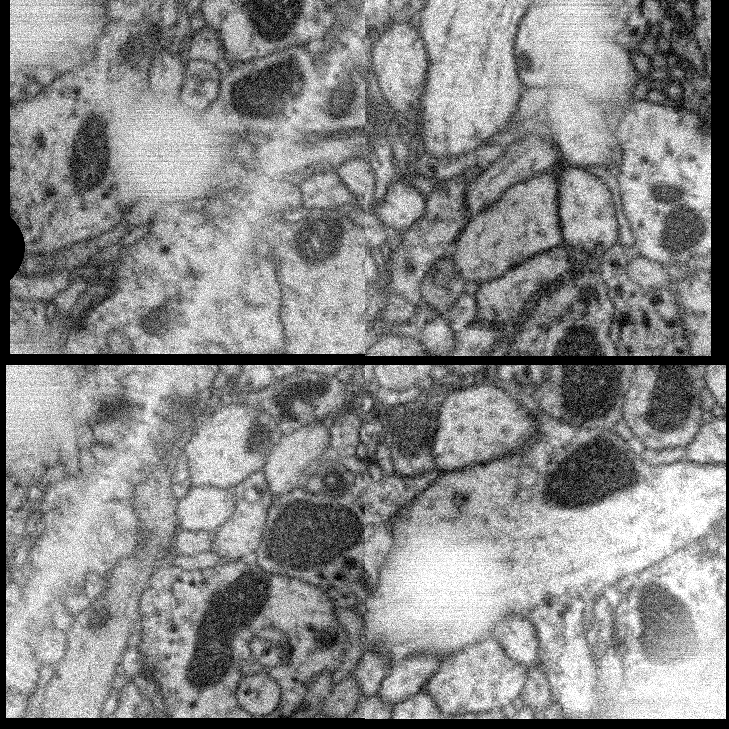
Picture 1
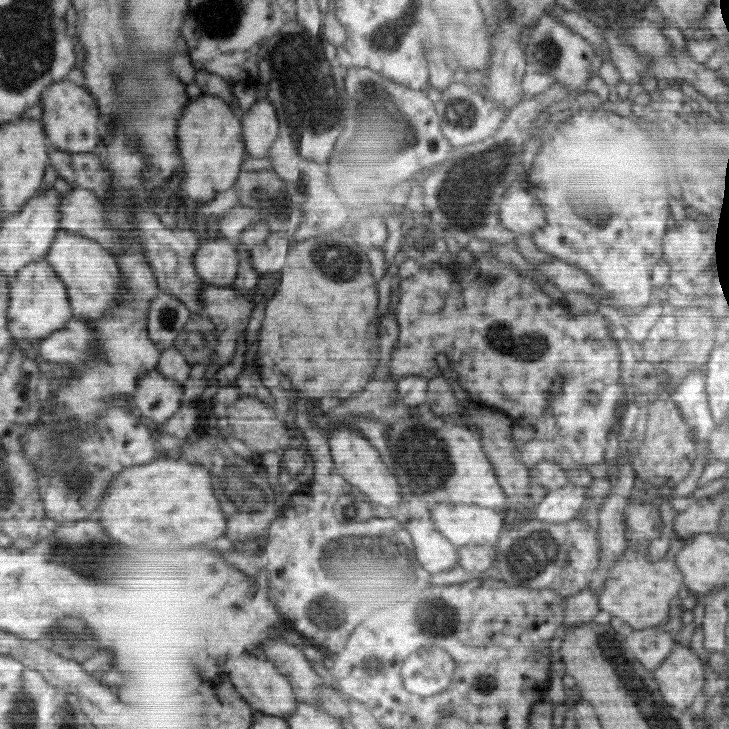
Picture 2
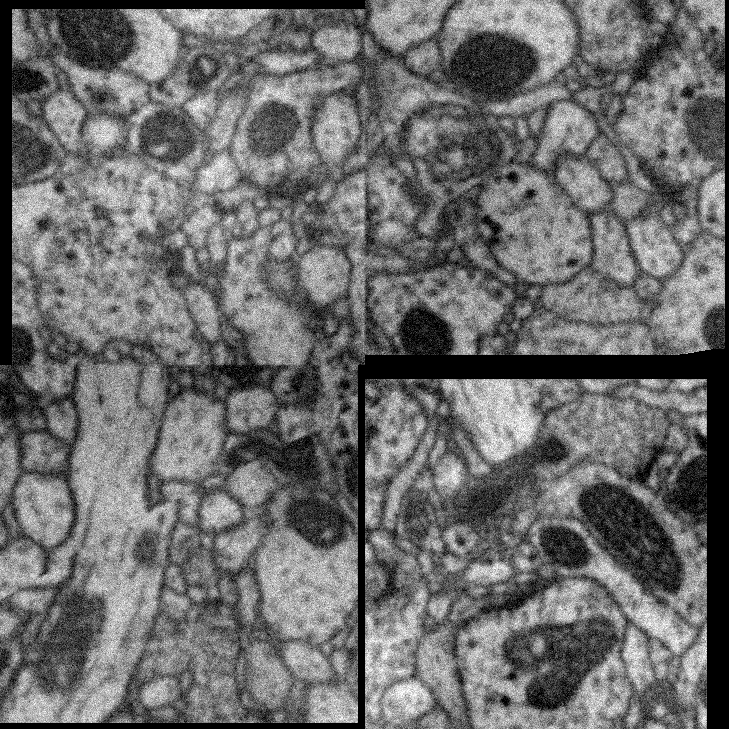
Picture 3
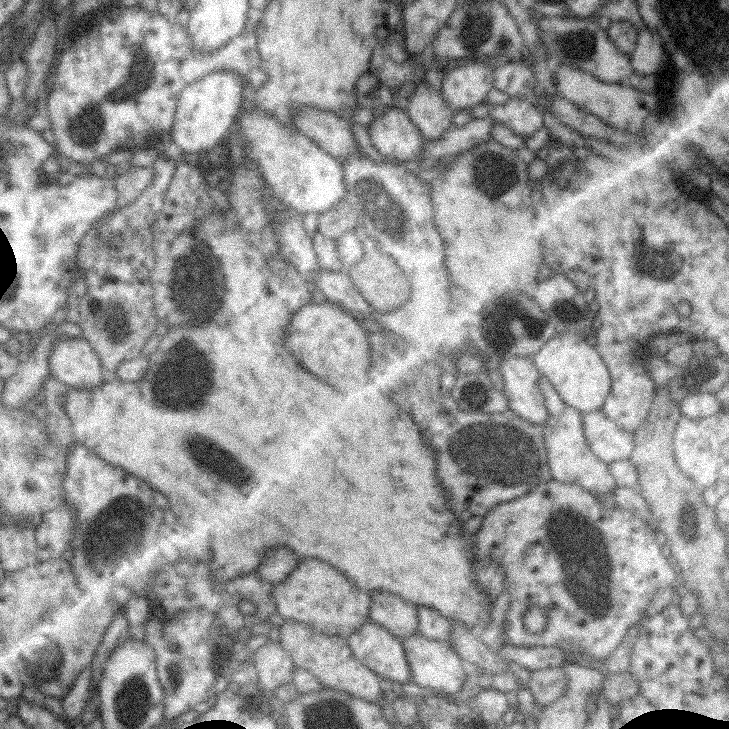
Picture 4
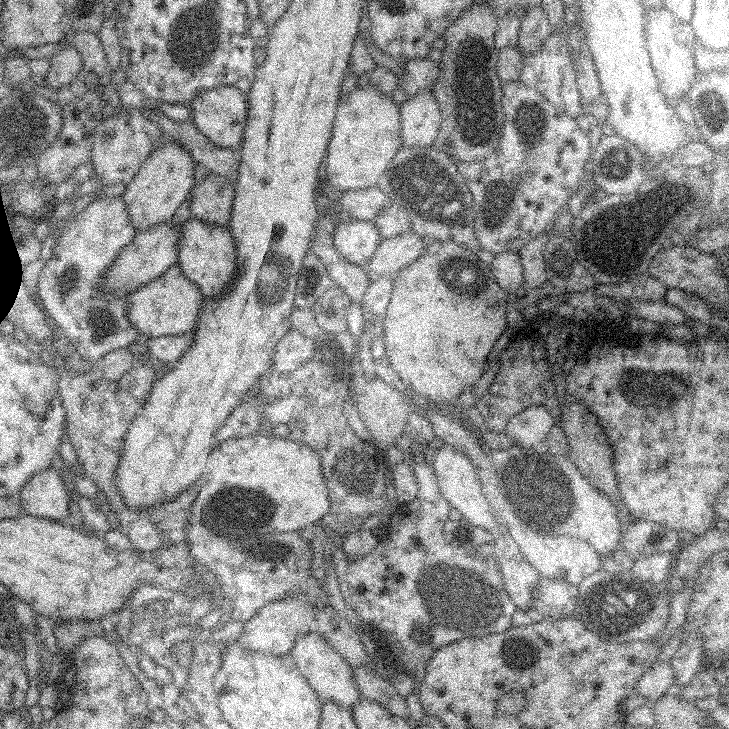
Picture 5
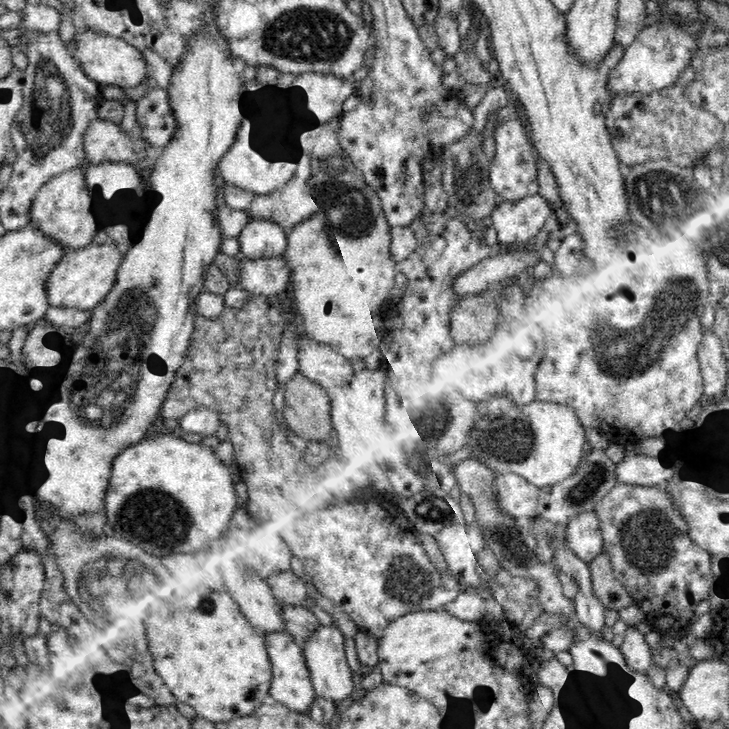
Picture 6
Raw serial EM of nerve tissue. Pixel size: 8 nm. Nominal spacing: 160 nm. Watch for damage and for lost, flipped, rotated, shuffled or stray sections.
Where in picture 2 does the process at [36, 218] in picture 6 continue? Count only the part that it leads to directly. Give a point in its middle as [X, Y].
[12, 172]

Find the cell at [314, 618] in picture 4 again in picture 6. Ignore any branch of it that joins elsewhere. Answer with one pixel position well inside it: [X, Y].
[209, 656]

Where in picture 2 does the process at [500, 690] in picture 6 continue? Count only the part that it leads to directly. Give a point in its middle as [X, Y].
[500, 636]

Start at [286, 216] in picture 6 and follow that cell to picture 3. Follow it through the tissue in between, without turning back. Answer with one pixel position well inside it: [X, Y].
[249, 481]

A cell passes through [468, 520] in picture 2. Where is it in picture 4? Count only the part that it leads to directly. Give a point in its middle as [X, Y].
[608, 440]

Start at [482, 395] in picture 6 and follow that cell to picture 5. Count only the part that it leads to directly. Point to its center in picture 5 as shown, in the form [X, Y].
[531, 427]

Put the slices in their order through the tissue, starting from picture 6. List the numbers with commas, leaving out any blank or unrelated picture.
6, 3, 5, 2, 1, 4

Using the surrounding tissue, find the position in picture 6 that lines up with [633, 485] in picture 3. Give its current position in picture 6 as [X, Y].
[694, 176]

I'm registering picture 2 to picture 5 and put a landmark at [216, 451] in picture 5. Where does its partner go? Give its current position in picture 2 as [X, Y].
[92, 487]

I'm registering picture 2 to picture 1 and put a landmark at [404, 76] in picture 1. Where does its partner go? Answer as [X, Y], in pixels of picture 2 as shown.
[219, 139]

